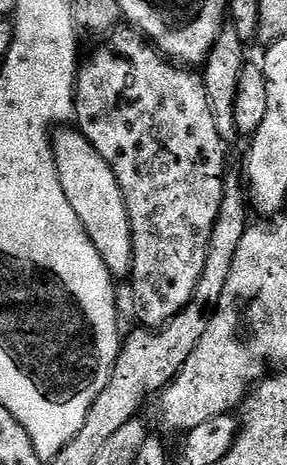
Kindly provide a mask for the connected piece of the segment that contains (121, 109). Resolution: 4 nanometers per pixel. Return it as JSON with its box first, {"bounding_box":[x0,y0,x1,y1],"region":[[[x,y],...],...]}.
{"bounding_box":[75,26,225,330],"region":[[[121,26],[109,33],[100,41],[101,44],[93,52],[89,61],[80,65],[77,73],[77,111],[75,113],[76,127],[82,132],[91,146],[103,154],[107,166],[115,174],[119,182],[119,190],[123,190],[123,202],[127,206],[127,218],[133,231],[133,304],[137,307],[137,316],[144,327],[149,330],[160,330],[169,320],[175,318],[191,302],[195,288],[199,286],[199,278],[203,274],[203,264],[207,262],[207,246],[211,242],[211,230],[215,226],[215,218],[219,214],[219,206],[225,193],[225,148],[219,138],[219,130],[215,130],[215,118],[211,114],[211,106],[207,98],[204,79],[197,76],[196,71],[185,66],[178,66],[172,59],[166,58],[153,46],[145,36],[132,26]]]}

